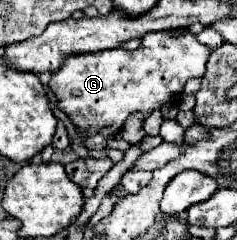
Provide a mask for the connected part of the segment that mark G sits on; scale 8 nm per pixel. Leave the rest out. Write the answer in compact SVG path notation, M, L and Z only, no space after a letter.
M151 32L143 36L143 48L139 50L103 50L93 54L69 56L61 62L57 74L51 76L49 88L57 98L59 110L63 110L79 132L115 136L129 114L151 114L165 102L175 102L189 78L205 74L205 64L211 48L197 42L191 32L173 36L171 32Z

